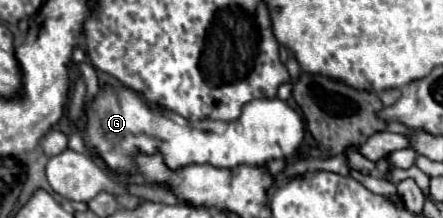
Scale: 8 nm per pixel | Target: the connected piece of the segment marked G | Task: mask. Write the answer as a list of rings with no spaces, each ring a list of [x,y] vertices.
[[[105,86],[103,92],[87,106],[87,126],[83,126],[79,122],[79,130],[83,132],[87,150],[95,148],[99,152],[99,156],[109,164],[109,168],[113,172],[123,170],[129,172],[133,170],[133,154],[139,150],[143,154],[153,154],[155,150],[159,150],[165,156],[165,164],[169,168],[181,168],[187,164],[213,164],[217,168],[235,168],[239,164],[249,164],[249,166],[261,166],[267,164],[275,158],[289,158],[297,152],[297,148],[301,146],[303,138],[305,138],[305,124],[303,118],[297,110],[293,110],[287,102],[279,100],[279,98],[261,98],[261,100],[251,100],[245,108],[239,120],[233,120],[227,124],[227,130],[217,134],[217,132],[205,132],[199,126],[187,122],[187,120],[173,120],[169,116],[161,116],[155,114],[153,110],[149,110],[147,102],[133,90],[129,88],[111,88]]]

